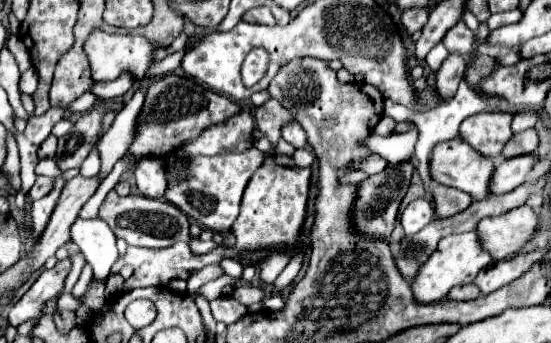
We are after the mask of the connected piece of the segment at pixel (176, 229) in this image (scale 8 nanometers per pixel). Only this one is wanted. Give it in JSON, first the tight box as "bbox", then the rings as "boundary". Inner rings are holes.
{"bbox":[98,189,192,249],"boundary":[[[112,189],[106,195],[98,217],[110,225],[110,229],[114,231],[116,237],[124,239],[128,245],[134,245],[134,247],[160,249],[160,247],[170,247],[174,241],[190,241],[192,239],[192,235],[188,231],[188,227],[190,227],[188,217],[178,207],[168,203],[166,199],[150,199],[144,195],[120,197]]]}

